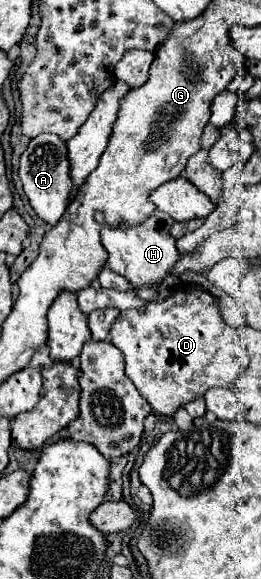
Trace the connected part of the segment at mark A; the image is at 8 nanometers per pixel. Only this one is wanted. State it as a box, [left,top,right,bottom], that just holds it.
[19,132,73,226]

